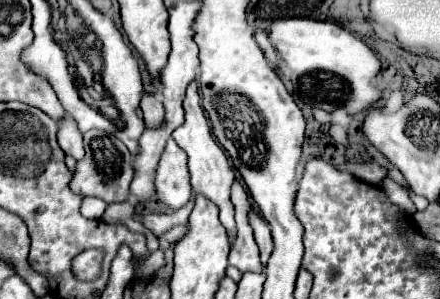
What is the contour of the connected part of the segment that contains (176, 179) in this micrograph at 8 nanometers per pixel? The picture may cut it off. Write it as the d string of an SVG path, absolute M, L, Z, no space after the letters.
M173 139L167 141L165 151L161 155L155 175L155 187L157 187L157 201L161 201L171 209L183 207L193 193L189 183L185 151Z

